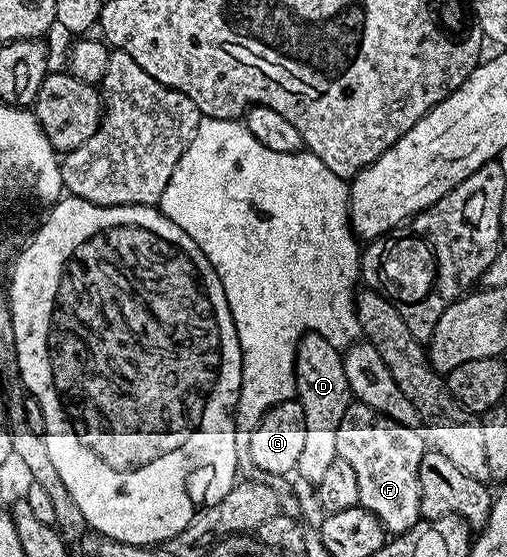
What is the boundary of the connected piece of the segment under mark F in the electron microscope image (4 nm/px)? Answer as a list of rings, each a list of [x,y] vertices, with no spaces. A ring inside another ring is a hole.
[[[354,401],[343,412],[335,432],[337,456],[347,460],[359,479],[359,504],[384,524],[390,535],[407,533],[422,521],[419,471],[427,447],[420,429],[404,426],[386,414]]]

